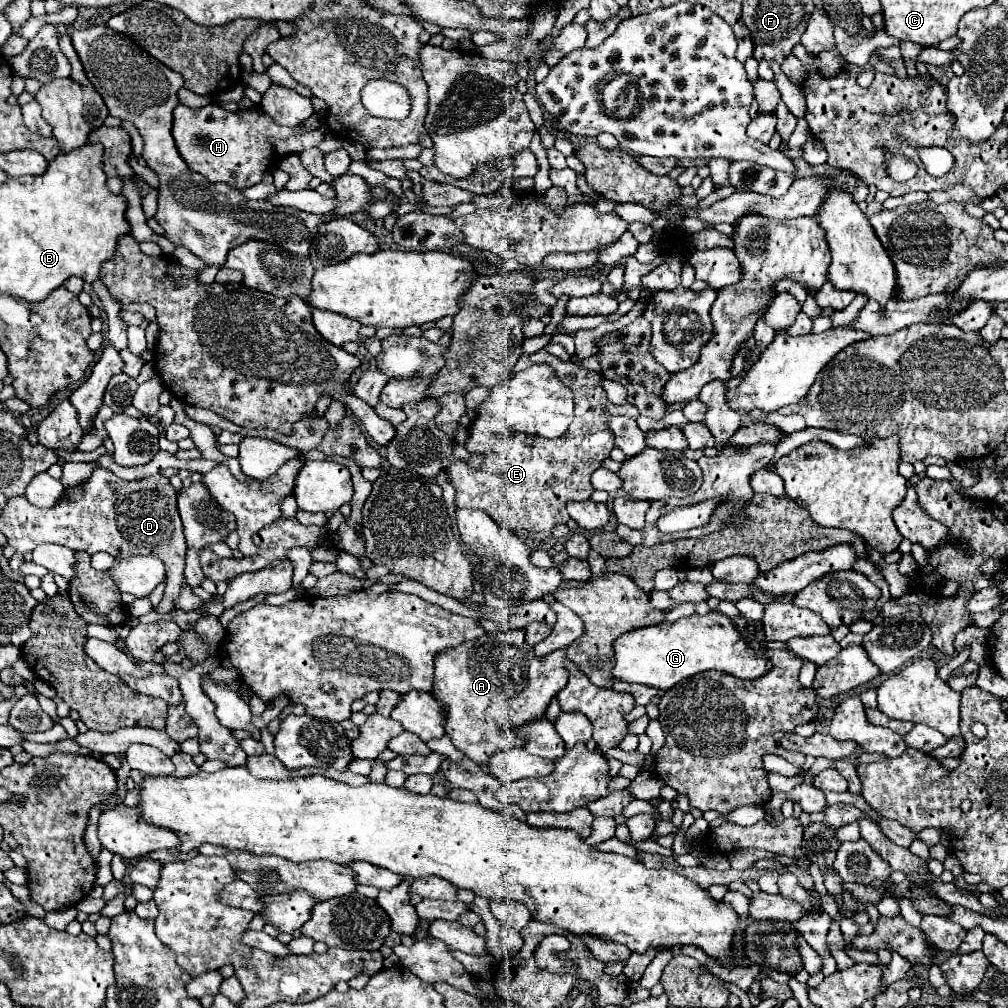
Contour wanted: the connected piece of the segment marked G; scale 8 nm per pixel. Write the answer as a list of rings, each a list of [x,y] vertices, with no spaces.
[[[716,611],[708,615],[682,617],[674,623],[662,621],[652,627],[642,627],[620,635],[614,641],[616,665],[612,677],[628,683],[642,683],[656,689],[670,689],[676,683],[702,673],[702,671],[724,671],[740,679],[758,679],[764,675],[772,663],[756,655],[740,637],[734,623]]]

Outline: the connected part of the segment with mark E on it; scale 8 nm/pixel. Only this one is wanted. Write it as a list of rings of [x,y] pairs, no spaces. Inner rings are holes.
[[[523,354],[512,369],[509,380],[501,379],[498,385],[510,381],[516,373],[530,367],[530,363],[531,365],[548,363],[556,371],[556,377],[559,377],[574,393],[576,417],[570,429],[556,439],[516,431],[512,431],[510,437],[502,437],[502,425],[488,425],[488,419],[484,421],[480,415],[476,415],[476,419],[470,425],[470,439],[466,441],[464,447],[470,453],[484,455],[482,469],[474,471],[462,459],[458,459],[452,461],[452,465],[448,465],[444,473],[448,475],[448,481],[456,489],[458,507],[484,509],[504,529],[510,529],[520,537],[530,537],[542,543],[544,539],[552,537],[554,525],[566,523],[570,519],[566,513],[568,501],[590,499],[594,491],[590,475],[594,473],[594,469],[602,465],[602,461],[610,455],[610,449],[614,447],[612,433],[608,431],[608,417],[615,412],[615,415],[627,415],[637,419],[639,411],[630,404],[615,405],[610,402],[600,385],[602,375],[596,371],[580,367],[570,360],[562,361],[557,357],[531,358]],[[588,379],[596,379],[596,383],[590,383]]]

